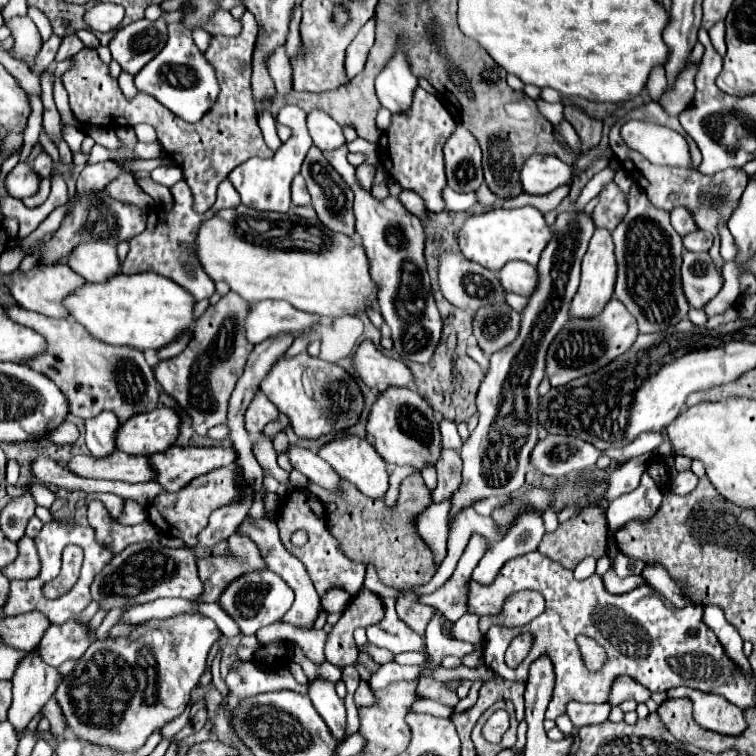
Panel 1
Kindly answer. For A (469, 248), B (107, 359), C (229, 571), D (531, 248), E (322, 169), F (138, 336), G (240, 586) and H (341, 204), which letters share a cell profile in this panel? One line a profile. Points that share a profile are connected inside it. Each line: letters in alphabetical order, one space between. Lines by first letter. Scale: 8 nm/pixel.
A D
B
C
E H
F
G

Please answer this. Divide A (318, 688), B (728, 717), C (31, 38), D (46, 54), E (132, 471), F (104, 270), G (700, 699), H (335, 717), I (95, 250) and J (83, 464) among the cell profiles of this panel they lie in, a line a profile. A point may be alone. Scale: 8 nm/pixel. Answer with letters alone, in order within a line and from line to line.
A H
B G
C
D
E J
F I

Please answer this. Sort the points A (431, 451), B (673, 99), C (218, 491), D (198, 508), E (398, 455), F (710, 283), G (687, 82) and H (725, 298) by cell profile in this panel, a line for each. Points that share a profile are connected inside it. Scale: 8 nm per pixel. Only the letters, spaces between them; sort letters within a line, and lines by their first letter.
A E
B G
C D
F
H

